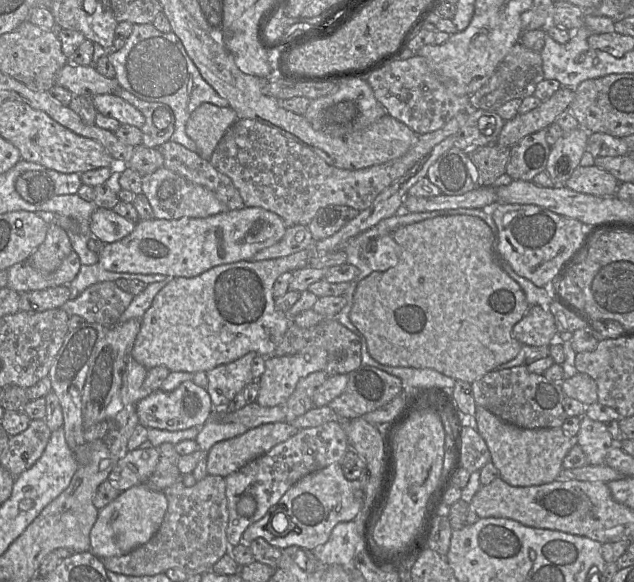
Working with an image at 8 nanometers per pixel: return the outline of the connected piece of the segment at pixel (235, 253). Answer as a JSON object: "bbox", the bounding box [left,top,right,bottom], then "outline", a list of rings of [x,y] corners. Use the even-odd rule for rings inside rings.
{"bbox":[97,207,286,278],"outline":[[[259,207],[207,218],[140,220],[129,235],[105,244],[97,263],[110,272],[192,278],[215,266],[250,261],[257,252],[279,242],[286,229],[280,216]]]}

